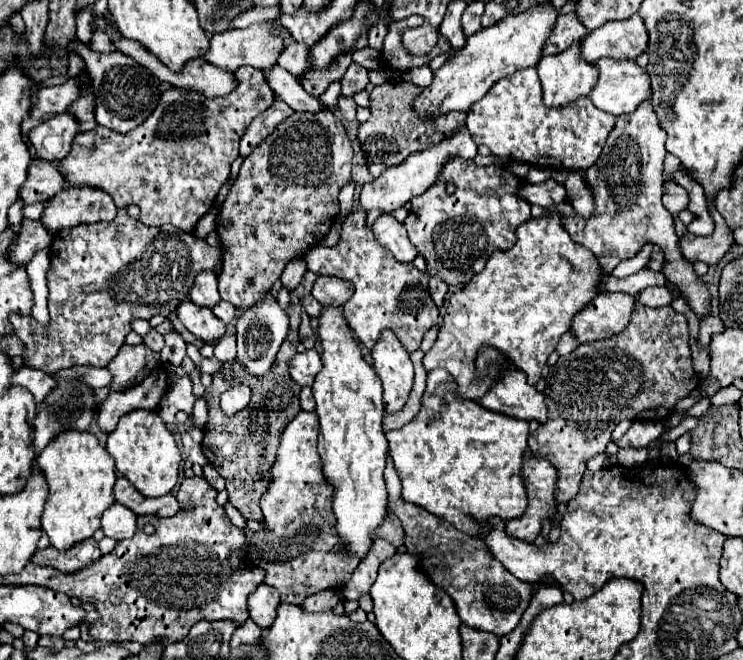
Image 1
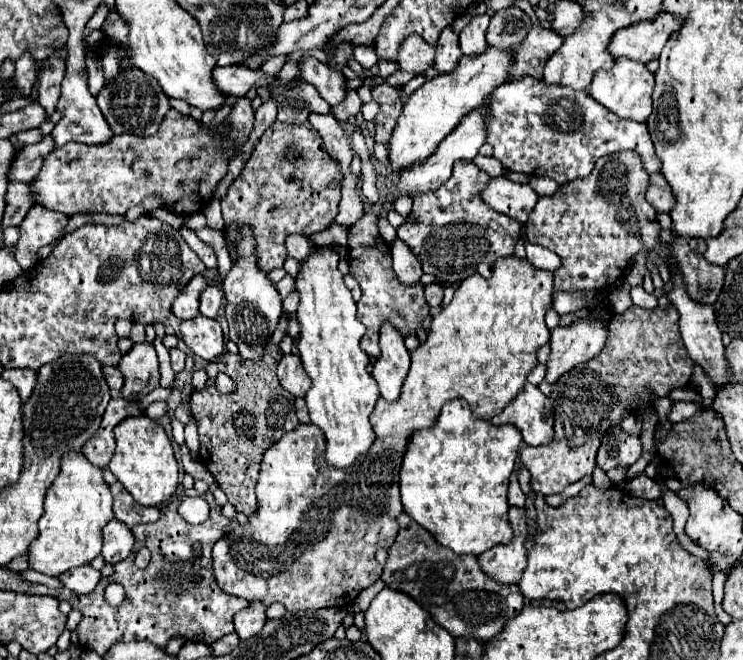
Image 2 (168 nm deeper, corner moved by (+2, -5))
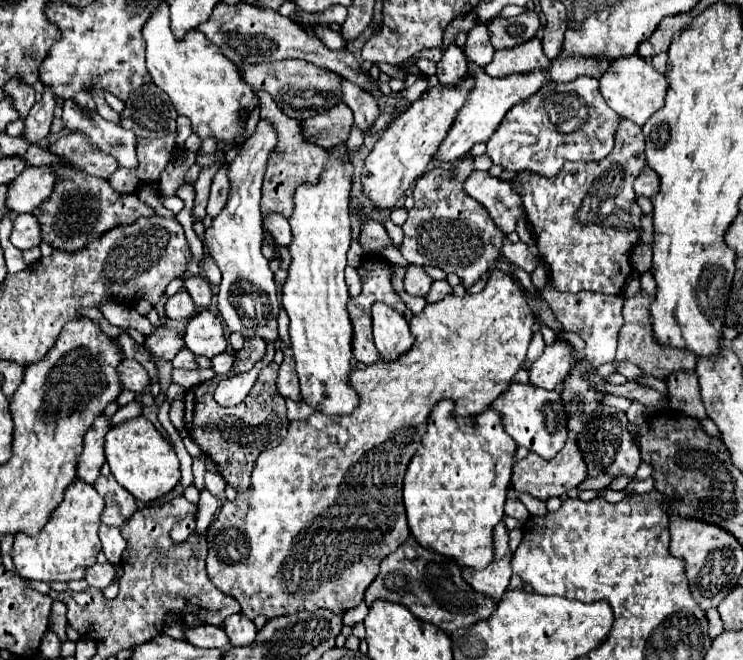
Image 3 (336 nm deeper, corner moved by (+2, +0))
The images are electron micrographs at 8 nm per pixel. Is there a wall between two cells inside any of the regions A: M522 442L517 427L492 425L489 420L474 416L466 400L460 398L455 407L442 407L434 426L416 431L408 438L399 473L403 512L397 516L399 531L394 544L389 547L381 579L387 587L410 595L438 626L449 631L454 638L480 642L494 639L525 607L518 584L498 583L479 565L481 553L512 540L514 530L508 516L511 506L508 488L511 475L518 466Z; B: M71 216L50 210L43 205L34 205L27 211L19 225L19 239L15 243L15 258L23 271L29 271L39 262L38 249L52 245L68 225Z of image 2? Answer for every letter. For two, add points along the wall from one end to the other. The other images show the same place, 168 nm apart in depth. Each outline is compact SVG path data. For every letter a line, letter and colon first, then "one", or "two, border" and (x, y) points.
A: two, border (403, 512), (405, 511), (443, 545), (448, 546), (455, 552), (471, 553), (478, 556)
B: one

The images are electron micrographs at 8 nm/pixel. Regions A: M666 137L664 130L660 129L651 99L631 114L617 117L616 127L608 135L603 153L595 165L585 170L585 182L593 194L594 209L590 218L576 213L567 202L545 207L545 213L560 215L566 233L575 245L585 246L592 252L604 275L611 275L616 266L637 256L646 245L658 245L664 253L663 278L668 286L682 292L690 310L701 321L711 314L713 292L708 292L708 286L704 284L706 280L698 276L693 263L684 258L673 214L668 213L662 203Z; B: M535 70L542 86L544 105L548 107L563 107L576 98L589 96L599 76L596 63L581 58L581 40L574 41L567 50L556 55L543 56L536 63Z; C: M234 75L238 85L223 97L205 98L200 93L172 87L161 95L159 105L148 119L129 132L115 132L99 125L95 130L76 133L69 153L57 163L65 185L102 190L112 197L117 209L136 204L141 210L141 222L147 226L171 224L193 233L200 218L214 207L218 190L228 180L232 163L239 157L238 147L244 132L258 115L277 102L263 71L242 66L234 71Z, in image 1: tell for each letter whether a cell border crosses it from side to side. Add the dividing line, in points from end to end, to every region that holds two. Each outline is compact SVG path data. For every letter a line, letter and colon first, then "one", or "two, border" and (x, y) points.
A: one
B: one
C: one

